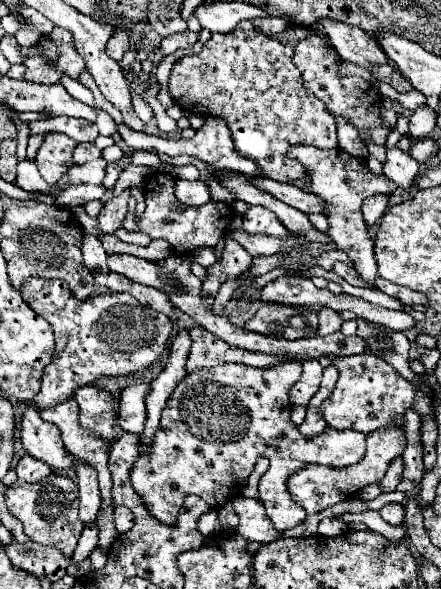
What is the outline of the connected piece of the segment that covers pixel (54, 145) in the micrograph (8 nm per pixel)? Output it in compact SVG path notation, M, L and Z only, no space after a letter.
M48 133L36 155L40 175L48 185L56 185L60 177L72 167L72 151L76 141L64 133Z

